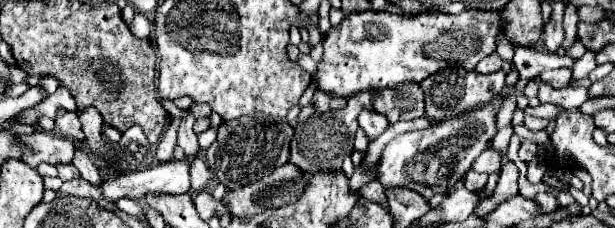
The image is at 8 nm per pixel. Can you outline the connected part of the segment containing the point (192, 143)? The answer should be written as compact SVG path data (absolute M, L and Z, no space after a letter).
M186 114L182 118L182 124L180 124L180 132L178 132L178 146L186 152L186 156L198 156L198 136L196 132L192 130L192 124L194 124L194 116Z

